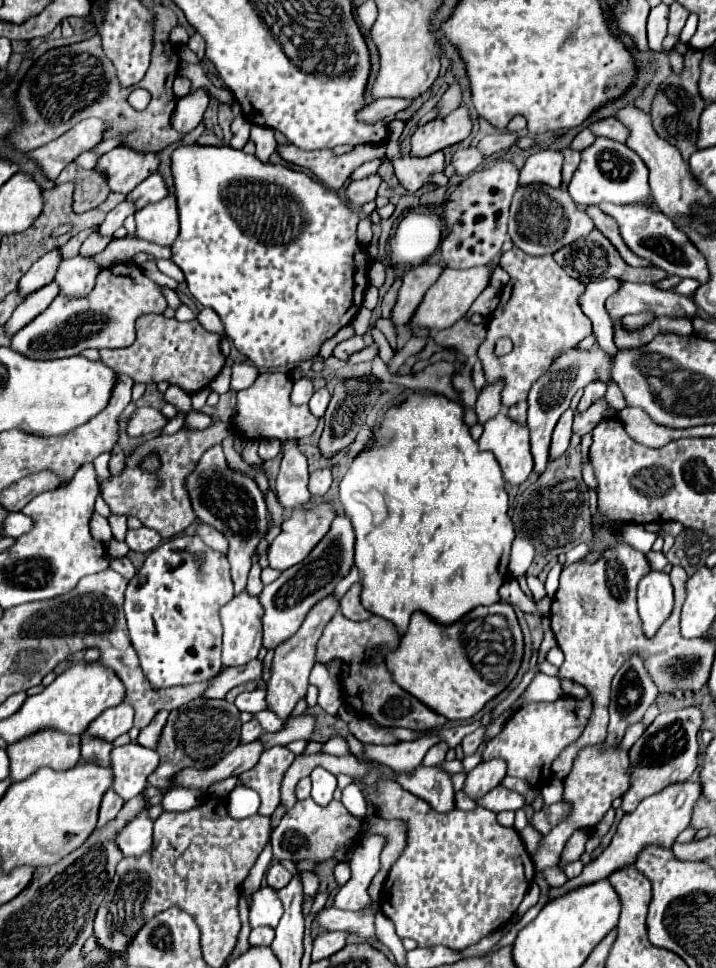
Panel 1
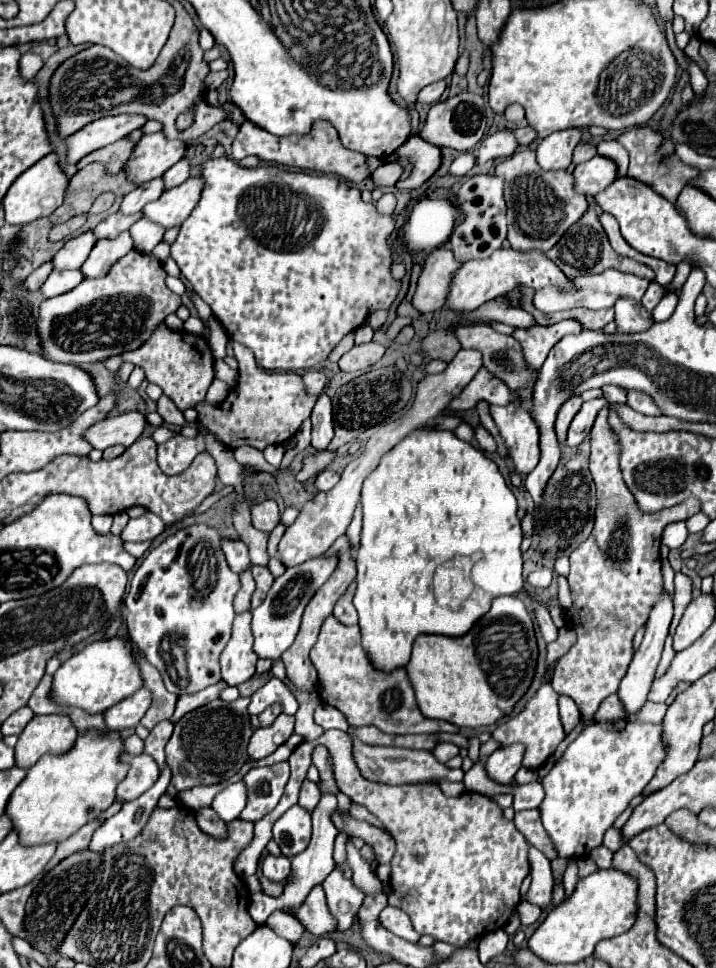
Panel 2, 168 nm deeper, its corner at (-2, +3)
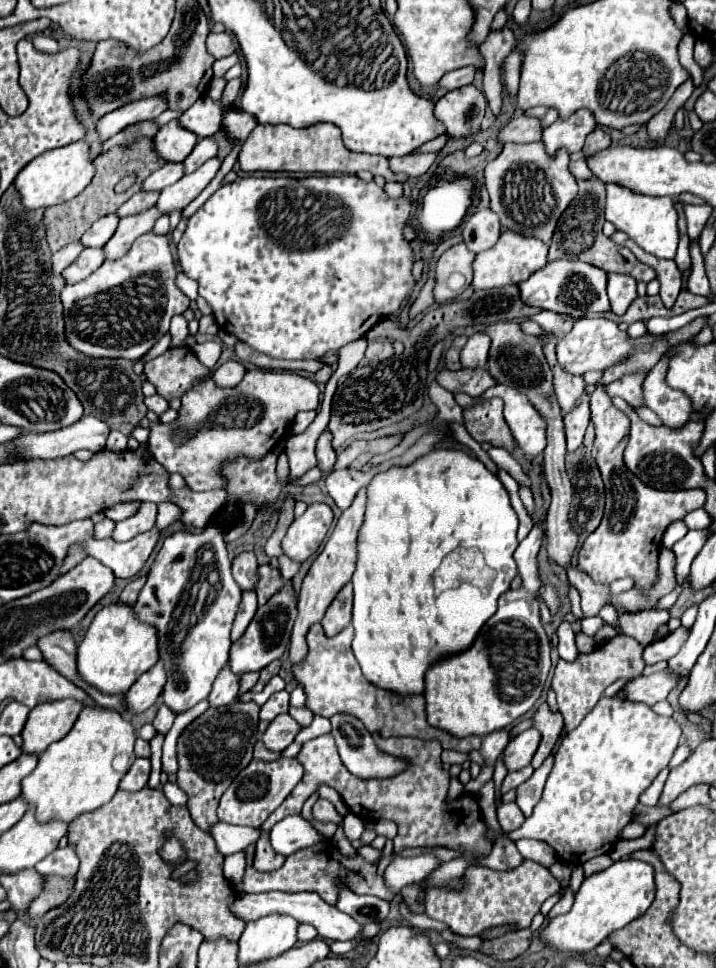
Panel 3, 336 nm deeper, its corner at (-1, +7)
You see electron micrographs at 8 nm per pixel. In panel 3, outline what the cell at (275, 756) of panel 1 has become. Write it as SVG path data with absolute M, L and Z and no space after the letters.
M283 758L275 762L251 760L249 766L235 776L231 786L221 796L217 806L217 816L221 822L227 824L259 828L267 820L267 816L289 796L289 792L299 784L301 778L303 778L303 766L299 764L297 758Z

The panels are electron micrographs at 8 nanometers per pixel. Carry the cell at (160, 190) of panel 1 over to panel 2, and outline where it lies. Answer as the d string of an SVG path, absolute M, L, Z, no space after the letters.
M180 160L178 164L174 164L174 166L162 176L164 188L166 188L166 190L168 190L168 188L174 188L174 186L182 184L188 176L190 176L190 164L188 164L186 160Z

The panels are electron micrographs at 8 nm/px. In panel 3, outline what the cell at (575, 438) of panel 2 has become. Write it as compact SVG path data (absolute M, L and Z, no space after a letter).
M583 402L579 408L571 410L571 412L565 416L567 452L573 452L573 450L577 450L577 448L583 444L583 434L585 434L585 428L587 428L587 424L589 424L589 416L591 416L589 402Z

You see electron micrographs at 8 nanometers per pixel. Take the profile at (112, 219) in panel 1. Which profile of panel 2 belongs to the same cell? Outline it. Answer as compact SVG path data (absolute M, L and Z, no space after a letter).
M154 178L150 182L144 182L142 186L134 188L130 194L124 196L124 200L120 204L120 212L126 214L126 216L140 212L148 202L158 200L160 194L162 194L162 190L164 190L164 184L160 182L160 178Z

